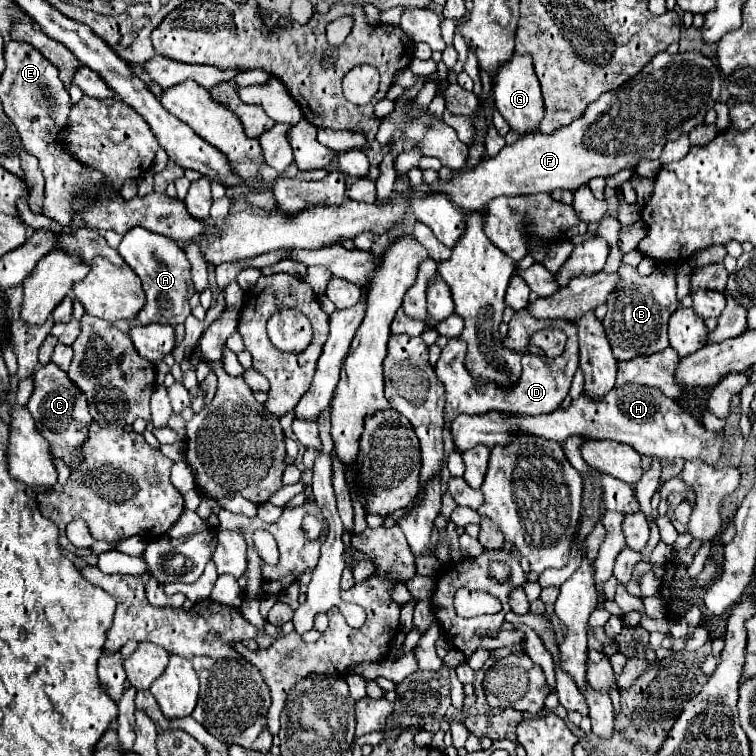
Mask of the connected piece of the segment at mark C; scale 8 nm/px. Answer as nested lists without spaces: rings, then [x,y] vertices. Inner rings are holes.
[[[56,363],[38,367],[32,381],[34,391],[28,401],[28,411],[36,421],[36,429],[48,439],[54,457],[62,459],[74,471],[82,465],[82,445],[88,437],[88,425],[92,423],[86,397],[80,393],[80,389],[76,389],[76,385],[72,385],[72,381],[68,381],[68,375]]]

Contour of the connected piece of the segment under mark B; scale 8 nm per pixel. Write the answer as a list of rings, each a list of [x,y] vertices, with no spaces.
[[[622,265],[620,285],[608,295],[608,313],[604,317],[604,331],[608,335],[612,353],[616,359],[632,359],[658,353],[666,349],[668,343],[668,319],[678,307],[676,299],[676,271],[656,269],[652,275],[642,277],[634,267]]]

